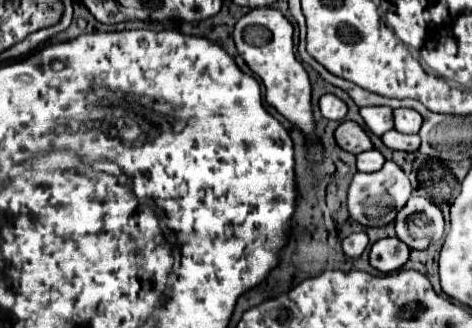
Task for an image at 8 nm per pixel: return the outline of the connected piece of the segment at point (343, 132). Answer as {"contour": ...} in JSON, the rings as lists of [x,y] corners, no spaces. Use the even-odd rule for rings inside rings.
{"contour":[[[341,122],[335,130],[335,142],[345,150],[345,152],[351,152],[351,154],[361,154],[361,152],[367,152],[373,148],[369,136],[363,132],[363,128],[355,122]]]}

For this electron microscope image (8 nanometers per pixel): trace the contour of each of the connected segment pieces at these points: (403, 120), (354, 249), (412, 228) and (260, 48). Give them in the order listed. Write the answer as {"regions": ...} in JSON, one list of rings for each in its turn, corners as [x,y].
{"regions":[[[[397,108],[393,110],[393,116],[395,116],[395,130],[403,132],[403,134],[417,134],[419,128],[421,128],[421,114],[415,112],[415,110],[409,110],[409,108]]],[[[365,232],[349,234],[349,236],[343,238],[343,242],[341,242],[343,252],[345,252],[345,256],[349,256],[349,258],[357,258],[357,256],[361,256],[363,250],[367,248],[367,244],[369,244],[369,238],[367,238]]],[[[411,196],[395,218],[395,232],[409,248],[427,248],[443,236],[445,220],[431,200]]],[[[251,8],[239,18],[233,30],[233,40],[239,54],[245,58],[247,66],[265,84],[265,100],[287,120],[297,124],[305,134],[313,134],[311,116],[311,84],[301,62],[293,54],[293,26],[275,8]]]]}

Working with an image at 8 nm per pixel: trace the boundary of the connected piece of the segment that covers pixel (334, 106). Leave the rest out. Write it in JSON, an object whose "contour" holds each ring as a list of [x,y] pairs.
{"contour":[[[333,94],[321,96],[319,108],[321,108],[321,114],[329,120],[339,120],[341,122],[347,114],[347,104],[343,100],[339,100],[337,96],[333,96]]]}

